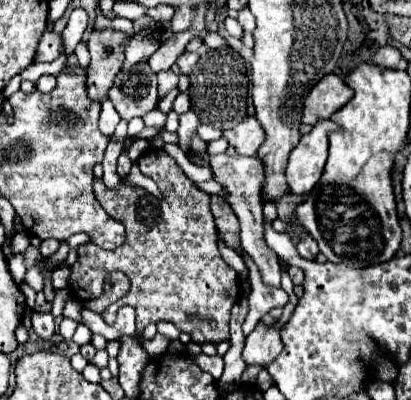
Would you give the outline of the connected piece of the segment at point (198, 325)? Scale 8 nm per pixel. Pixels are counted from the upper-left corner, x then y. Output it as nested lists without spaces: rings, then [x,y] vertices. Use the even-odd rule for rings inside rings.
[[[148,148],[138,158],[138,166],[142,174],[158,182],[164,200],[156,202],[146,190],[134,186],[120,184],[116,190],[106,190],[102,180],[94,180],[94,194],[102,208],[124,224],[126,242],[116,250],[102,250],[96,244],[78,246],[78,260],[70,268],[68,282],[72,298],[82,302],[98,298],[102,294],[104,276],[110,270],[128,272],[130,292],[102,312],[106,324],[114,324],[116,312],[122,306],[132,306],[136,310],[138,330],[144,330],[150,322],[168,320],[174,322],[180,332],[188,332],[198,344],[228,340],[228,320],[234,302],[240,298],[240,280],[218,252],[218,232],[208,204],[210,196],[200,192],[164,150]],[[210,318],[216,320],[216,328],[208,324]]]

